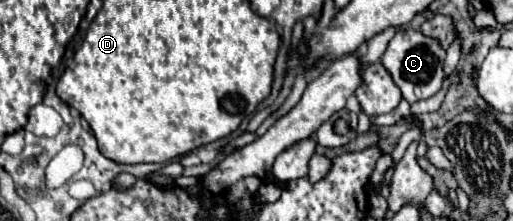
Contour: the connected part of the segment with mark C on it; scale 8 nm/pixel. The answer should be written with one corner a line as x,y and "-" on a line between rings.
399,29
395,33
395,37
391,39
381,61
383,61
385,69
389,71
389,75
393,77
395,85
401,89
403,99
407,99
409,103
415,103
419,99
429,99
441,89
445,51
441,49
441,45
435,39
425,37
421,31

